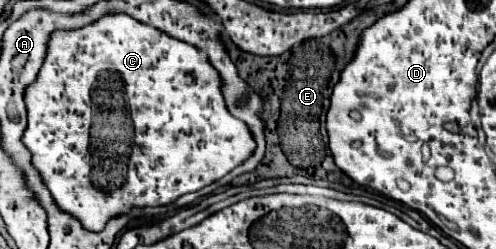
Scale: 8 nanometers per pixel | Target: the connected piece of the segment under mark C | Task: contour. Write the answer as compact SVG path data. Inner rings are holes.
M104 16L98 22L94 22L92 26L86 26L82 30L72 30L72 32L54 32L54 36L50 36L50 50L48 56L44 60L42 72L38 74L38 80L26 90L26 108L28 108L28 128L24 132L24 144L28 150L32 150L32 164L38 168L44 184L48 186L48 190L52 192L56 204L64 210L70 212L72 216L76 216L82 226L86 230L92 232L100 232L106 226L106 220L110 220L110 216L122 214L126 210L130 210L132 206L164 206L174 202L176 198L180 198L182 194L188 192L196 192L208 184L212 184L214 180L222 178L224 174L228 174L234 166L242 164L242 160L246 160L250 156L250 152L254 152L254 140L246 128L246 124L242 124L242 120L234 118L226 106L224 106L224 98L220 92L220 76L216 76L214 68L210 66L210 62L206 60L206 56L202 56L202 52L198 52L196 48L190 48L190 44L182 44L178 40L170 40L168 36L162 36L162 32L158 32L156 28L150 28L146 24L138 24L136 20L130 20L130 16ZM152 74L160 74L160 86L156 86L156 90L152 90L154 86L150 84ZM148 138L154 138L154 144L148 144ZM152 146L156 148L156 152L146 158L146 148Z

